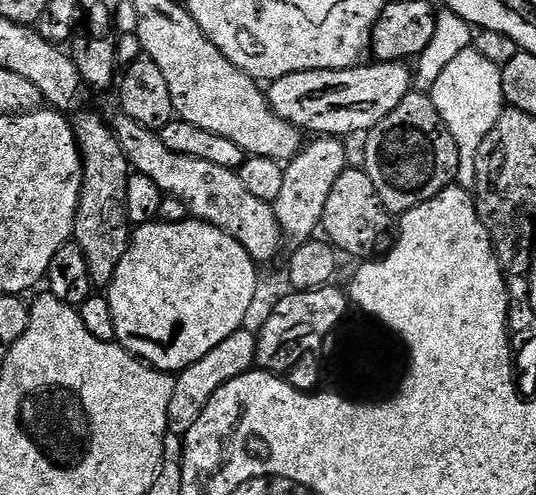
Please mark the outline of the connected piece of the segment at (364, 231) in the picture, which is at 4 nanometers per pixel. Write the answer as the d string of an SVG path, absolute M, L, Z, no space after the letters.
M349 166L344 169L342 174L338 174L338 182L334 182L334 187L330 190L330 198L326 198L322 232L337 253L343 254L345 257L347 257L346 255L353 256L356 262L379 260L387 256L388 251L392 249L394 243L393 213L388 212L382 198L378 198L378 190L375 188L374 182L370 182L363 167Z

